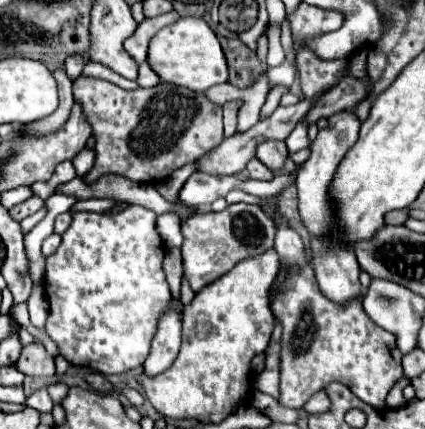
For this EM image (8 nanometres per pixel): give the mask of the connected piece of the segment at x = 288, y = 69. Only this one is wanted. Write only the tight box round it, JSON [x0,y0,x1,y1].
[266,62,296,90]

